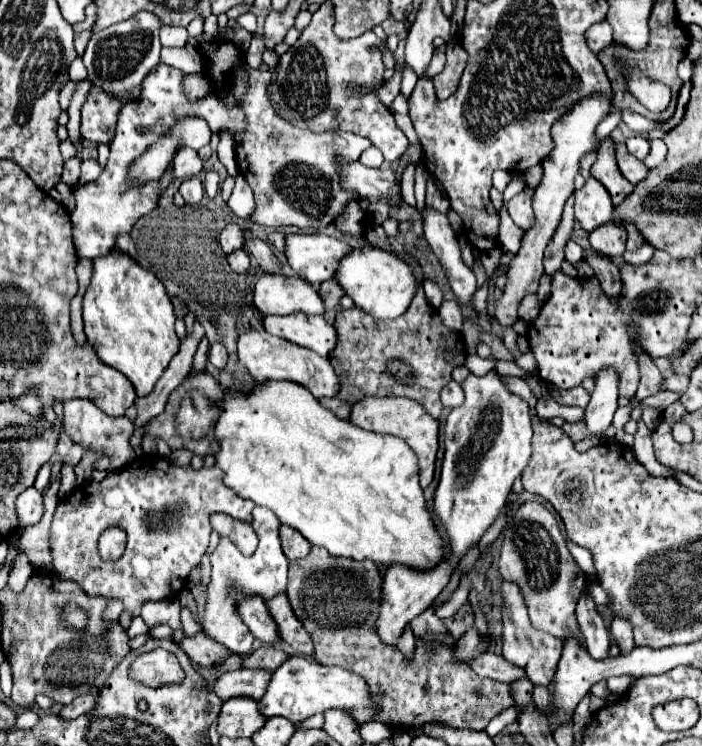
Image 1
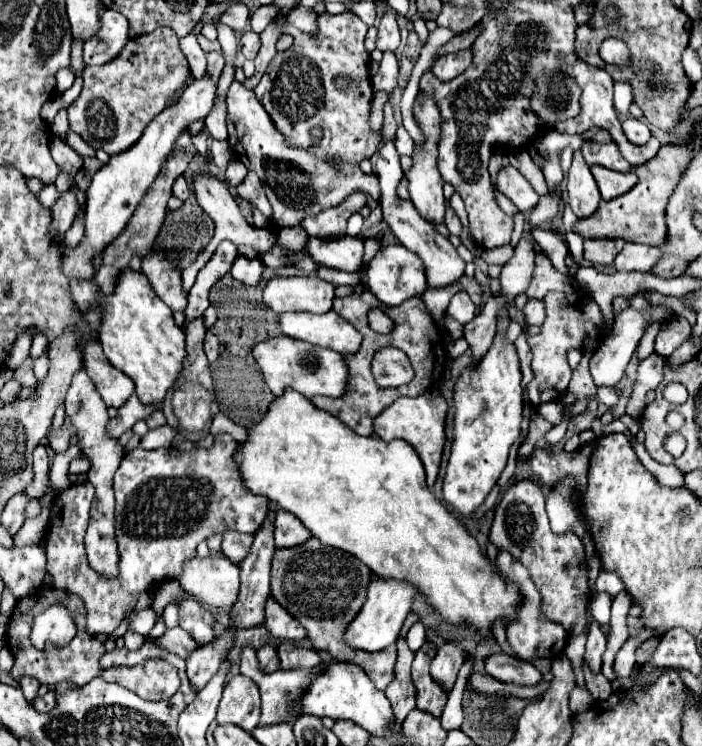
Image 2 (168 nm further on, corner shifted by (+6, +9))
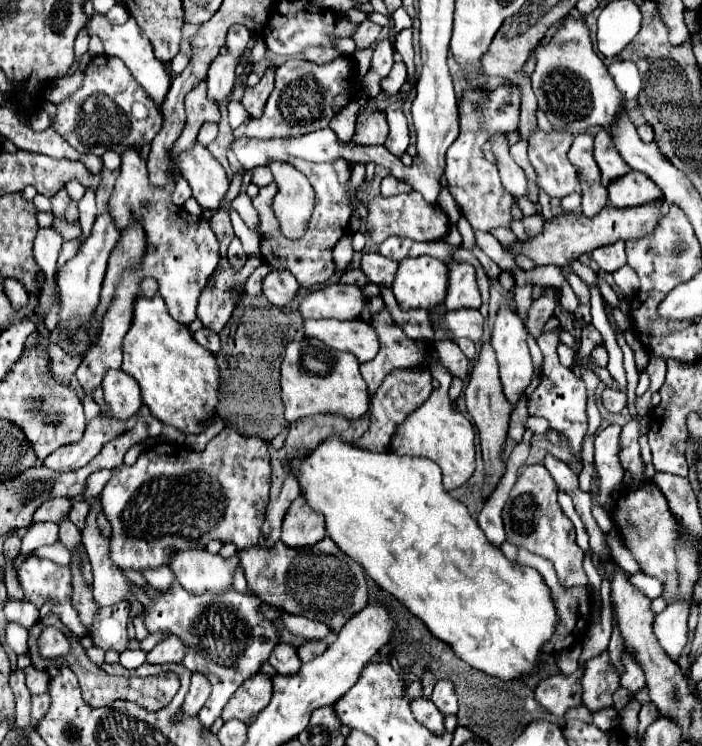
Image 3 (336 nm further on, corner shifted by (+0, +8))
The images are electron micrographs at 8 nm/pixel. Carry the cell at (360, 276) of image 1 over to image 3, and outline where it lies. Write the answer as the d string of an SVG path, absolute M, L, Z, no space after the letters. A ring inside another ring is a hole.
M421 255L399 261L393 293L403 311L431 309L443 303L447 291L447 265L441 259Z

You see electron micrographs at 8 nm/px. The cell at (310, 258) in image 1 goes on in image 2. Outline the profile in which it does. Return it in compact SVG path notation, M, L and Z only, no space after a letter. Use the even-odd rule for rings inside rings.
M309 238L305 250L327 268L337 268L345 272L359 272L363 266L363 240L361 238L335 238L335 240L319 240Z

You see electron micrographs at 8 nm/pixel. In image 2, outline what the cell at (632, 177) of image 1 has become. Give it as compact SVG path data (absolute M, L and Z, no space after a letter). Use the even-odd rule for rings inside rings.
M597 130L581 148L583 158L589 166L603 166L615 172L629 172L631 166L621 158L621 152L617 150L617 144L613 142L611 134L607 130Z

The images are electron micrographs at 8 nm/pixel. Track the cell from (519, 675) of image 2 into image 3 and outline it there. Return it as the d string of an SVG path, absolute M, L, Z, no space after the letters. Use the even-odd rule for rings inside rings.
M581 669L575 671L571 677L565 677L561 673L551 675L547 679L541 679L535 687L535 699L553 715L563 717L563 713L569 707L575 707L581 703Z

